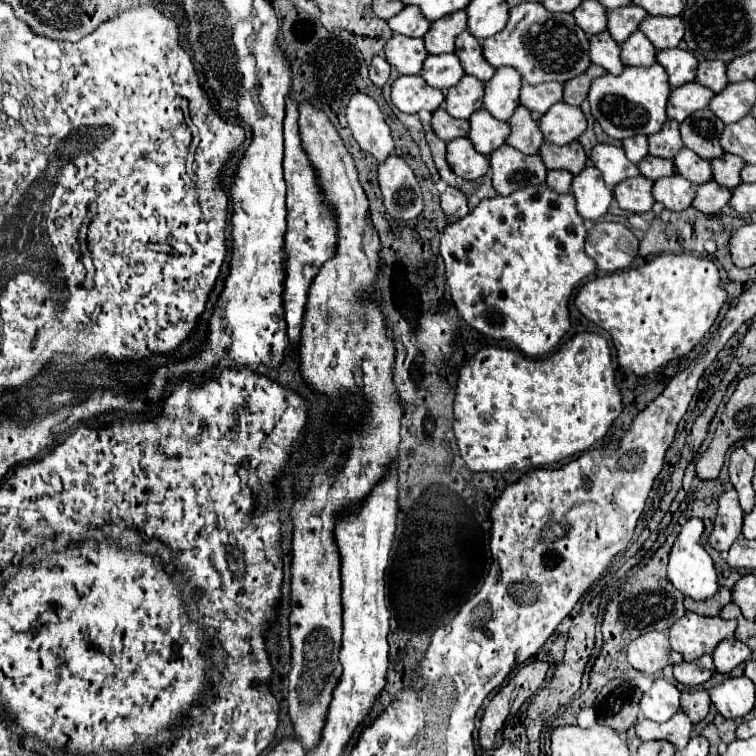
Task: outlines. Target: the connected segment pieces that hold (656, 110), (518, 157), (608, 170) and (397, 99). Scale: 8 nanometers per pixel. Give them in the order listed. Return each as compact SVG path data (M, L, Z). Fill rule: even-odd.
M658 63L650 67L626 65L618 77L610 73L596 77L590 83L588 101L590 101L590 111L604 129L604 133L610 135L612 139L626 139L634 135L650 135L662 129L666 121L668 95L670 95L668 77Z
M508 145L490 153L490 173L498 195L510 195L526 185L542 185L546 179L546 167L538 155L522 155Z
M596 143L590 151L592 165L602 173L604 183L612 189L626 177L638 177L638 167L626 159L624 149L608 143Z
M400 75L392 83L392 103L402 113L418 113L420 109L434 111L444 103L444 93L426 85L420 75Z

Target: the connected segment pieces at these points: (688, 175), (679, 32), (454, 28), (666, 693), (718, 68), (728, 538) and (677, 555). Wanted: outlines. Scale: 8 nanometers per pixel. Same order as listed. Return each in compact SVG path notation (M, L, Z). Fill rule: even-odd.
M682 147L678 151L678 155L672 159L672 163L676 167L676 173L680 173L684 179L688 179L694 185L700 185L700 183L706 183L712 179L710 163L686 147Z
M646 17L638 25L638 29L650 39L656 49L678 47L684 35L684 25L680 17Z
M456 11L438 21L432 21L430 31L426 33L426 37L422 37L426 51L432 55L454 53L454 37L462 31L466 31L466 13L464 11Z
M656 679L654 685L642 695L640 707L644 717L656 723L664 723L676 711L680 711L680 689L666 679Z
M702 61L696 71L696 79L700 85L712 89L714 93L722 91L728 83L726 77L726 65L722 61Z
M734 489L722 491L718 497L718 513L714 519L714 527L706 535L706 543L720 553L726 553L742 531L742 517L744 513L738 505L738 493L734 493Z
M690 517L686 521L686 525L680 529L676 543L670 551L670 561L668 561L668 579L674 583L676 589L680 589L684 595L696 599L696 601L704 601L708 597L712 597L718 591L718 575L714 569L714 561L712 557L706 553L704 545L702 545L702 537L704 537L704 523L698 517Z

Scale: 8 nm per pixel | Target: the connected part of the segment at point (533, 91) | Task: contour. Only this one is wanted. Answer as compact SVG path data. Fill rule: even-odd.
M556 81L542 85L522 85L520 103L530 111L546 113L558 101L562 101L562 85Z

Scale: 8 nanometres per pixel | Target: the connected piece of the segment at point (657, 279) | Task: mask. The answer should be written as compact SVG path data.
M662 253L640 267L590 279L578 289L574 305L588 321L610 333L618 353L618 365L624 369L632 369L642 377L662 367L664 363L690 353L694 345L710 331L724 301L726 291L720 287L718 267L710 259L700 259L688 253Z

